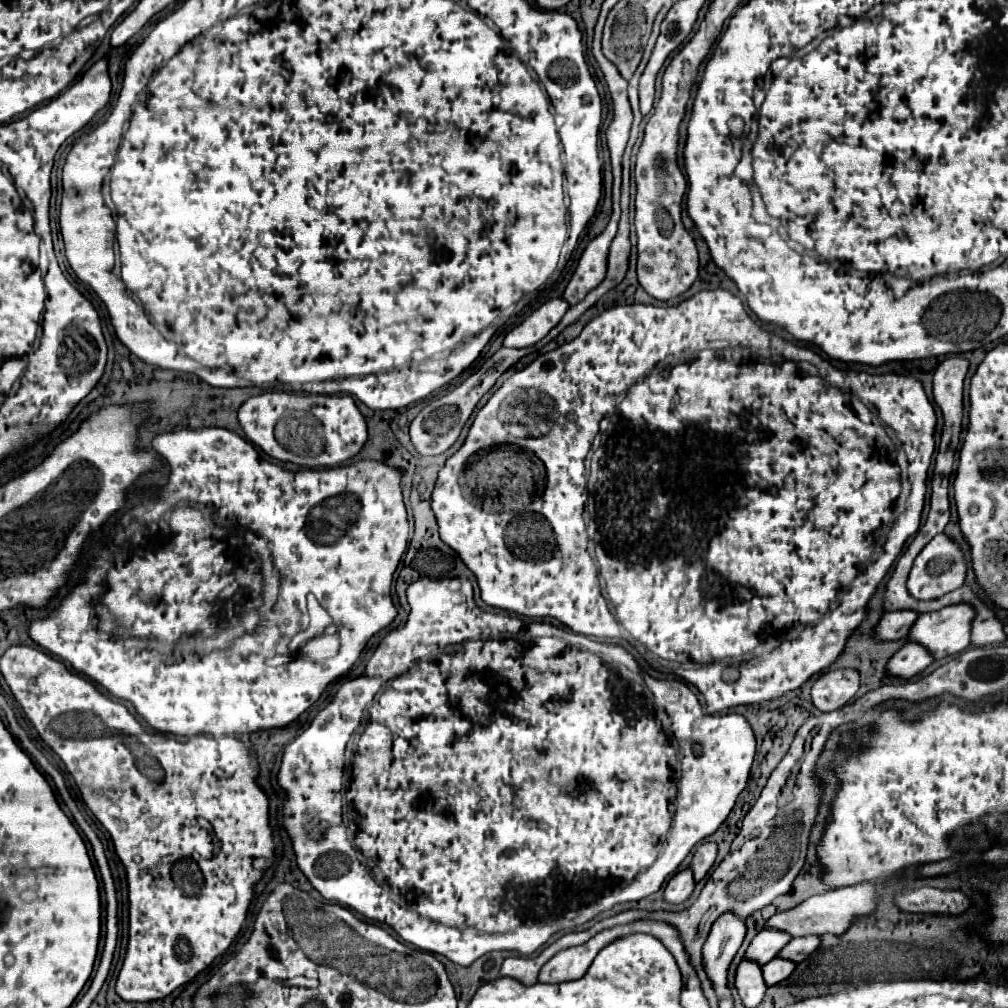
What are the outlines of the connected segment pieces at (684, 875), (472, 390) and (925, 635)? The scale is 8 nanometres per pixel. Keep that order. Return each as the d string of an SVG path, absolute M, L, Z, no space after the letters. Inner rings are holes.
M686 868L686 870L680 870L676 872L670 882L666 884L666 890L664 890L664 898L670 902L670 904L682 904L684 900L688 900L688 896L692 894L694 890L694 876L692 876L692 868Z
M500 348L496 354L492 354L476 374L472 374L470 378L466 378L458 388L454 388L450 394L430 402L428 406L424 406L420 410L420 414L412 420L410 424L410 440L412 446L416 448L418 454L422 456L438 456L442 452L446 452L460 436L464 424L468 422L470 414L474 412L478 400L494 386L494 382L510 368L514 366L522 356L534 352L534 348L522 348L522 350L512 350L512 348Z
M968 602L926 612L912 626L908 640L928 648L936 660L952 656L970 646L970 630L976 614L976 608Z

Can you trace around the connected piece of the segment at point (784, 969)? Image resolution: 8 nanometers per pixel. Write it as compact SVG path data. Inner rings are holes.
M774 958L768 964L764 964L764 980L768 986L774 986L782 980L786 980L796 968L796 962L784 960L784 958Z

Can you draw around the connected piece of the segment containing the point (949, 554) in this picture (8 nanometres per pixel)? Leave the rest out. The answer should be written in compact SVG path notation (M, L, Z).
M938 534L934 540L916 556L910 578L908 578L908 590L914 598L920 600L932 600L940 598L956 588L960 588L966 580L966 558L960 546L948 536L948 534Z

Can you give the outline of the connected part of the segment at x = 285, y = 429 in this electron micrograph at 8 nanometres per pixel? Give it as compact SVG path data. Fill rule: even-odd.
M266 392L260 396L248 398L240 410L238 420L248 436L250 442L260 446L270 458L276 458L280 462L290 462L300 468L328 468L328 466L340 466L354 458L366 438L366 420L356 408L354 400L350 396L318 396L318 394L286 394L286 392Z

